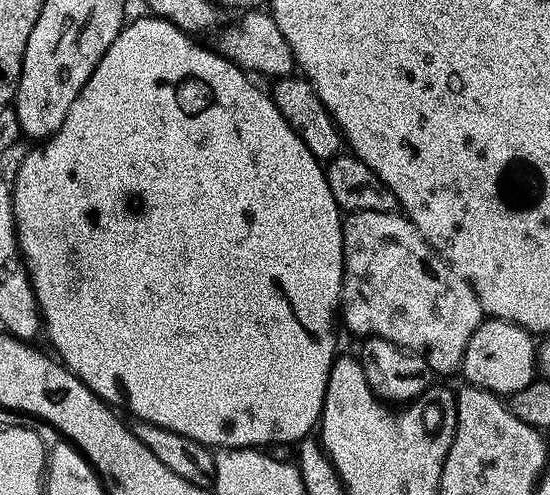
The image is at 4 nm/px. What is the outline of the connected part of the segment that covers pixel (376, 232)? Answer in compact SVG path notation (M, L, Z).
M352 212L344 219L341 320L342 323L345 322L351 327L353 335L393 342L397 347L404 348L406 352L412 352L414 356L425 358L425 362L429 362L429 366L435 371L436 377L443 378L443 376L453 375L454 372L456 375L462 369L465 350L469 346L469 338L473 338L473 334L477 334L477 330L483 325L484 319L483 307L471 283L456 268L451 267L438 252L433 251L429 246L429 242L425 242L425 238L421 238L419 231L411 225L411 221L406 216L394 212Z

